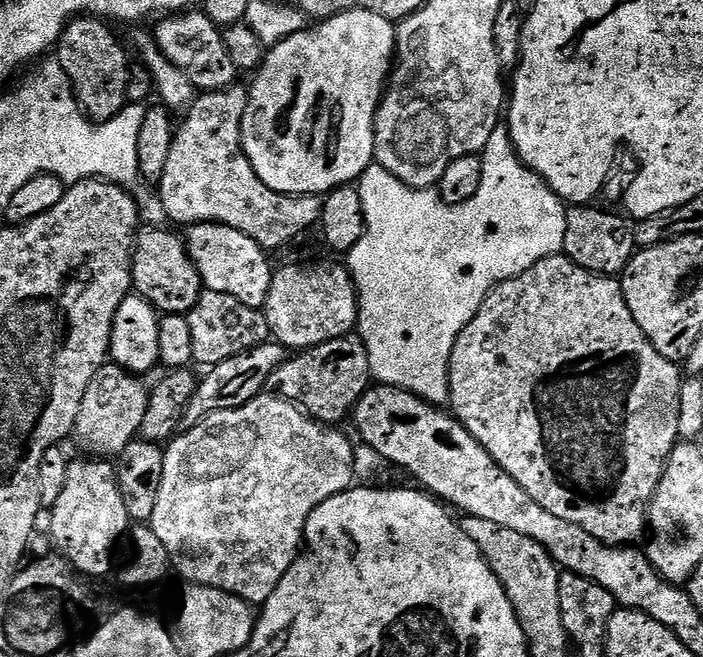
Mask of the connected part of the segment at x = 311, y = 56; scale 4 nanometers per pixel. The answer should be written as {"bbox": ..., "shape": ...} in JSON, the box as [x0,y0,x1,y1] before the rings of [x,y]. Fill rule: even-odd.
{"bbox":[242,10,390,196],"shape":[[[350,10],[338,14],[329,20],[321,20],[304,28],[298,33],[278,42],[267,49],[259,68],[251,77],[252,84],[248,88],[248,105],[242,118],[242,142],[246,158],[250,158],[250,166],[270,186],[270,190],[284,192],[287,196],[314,196],[327,194],[334,188],[342,188],[359,181],[363,174],[376,159],[376,112],[380,109],[380,100],[390,75],[390,22],[382,18],[382,14],[374,14],[366,10]]]}

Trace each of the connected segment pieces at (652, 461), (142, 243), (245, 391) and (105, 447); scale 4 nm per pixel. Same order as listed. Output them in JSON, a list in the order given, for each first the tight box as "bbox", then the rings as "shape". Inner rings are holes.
[{"bbox":[448,254,682,546],"shape":[[[553,254],[534,262],[530,270],[492,288],[478,314],[474,314],[462,334],[458,334],[448,367],[448,404],[460,425],[481,444],[490,458],[494,458],[499,468],[506,470],[506,474],[510,474],[510,478],[514,478],[514,482],[538,506],[542,506],[542,510],[548,510],[550,514],[554,514],[554,518],[562,518],[562,522],[573,524],[600,544],[628,546],[636,542],[632,540],[639,536],[641,539],[645,535],[648,505],[652,502],[652,495],[658,490],[658,482],[662,478],[666,462],[681,439],[678,428],[682,383],[680,368],[677,361],[662,358],[662,354],[654,350],[650,338],[642,334],[638,322],[634,322],[634,314],[630,314],[630,306],[626,306],[619,279],[600,276],[597,272],[578,266],[568,256]]]},{"bbox":[132,227,202,314],"shape":[[[141,227],[132,246],[132,287],[135,295],[149,300],[160,314],[187,314],[198,302],[202,285],[194,262],[188,256],[188,246],[168,228]]]},{"bbox":[183,342,289,428],"shape":[[[269,342],[249,352],[238,354],[234,358],[226,358],[226,362],[218,362],[207,369],[204,378],[197,383],[196,393],[190,398],[185,408],[183,427],[192,428],[205,420],[210,414],[221,412],[227,408],[237,408],[261,395],[269,387],[268,379],[278,366],[289,359],[289,349],[277,342]]]},{"bbox":[73,362,150,458],"shape":[[[106,362],[94,374],[79,404],[73,432],[74,440],[85,455],[94,458],[119,457],[129,442],[139,435],[150,398],[149,387],[141,380],[141,377],[111,362]]]}]

